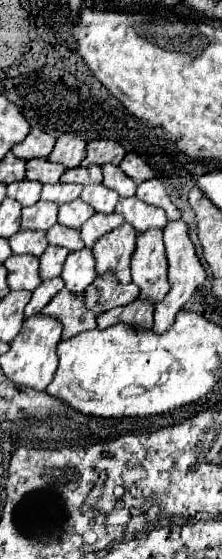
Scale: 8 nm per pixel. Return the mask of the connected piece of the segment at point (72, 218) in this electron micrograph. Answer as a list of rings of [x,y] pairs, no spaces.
[[[81,199],[65,203],[59,207],[59,223],[71,229],[81,229],[81,225],[93,215],[95,211]]]

